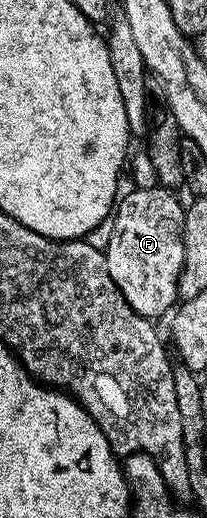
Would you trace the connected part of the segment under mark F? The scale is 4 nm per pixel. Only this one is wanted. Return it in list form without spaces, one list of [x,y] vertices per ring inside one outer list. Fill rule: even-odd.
[[[165,187],[150,190],[134,188],[130,195],[121,198],[116,205],[111,241],[105,249],[108,271],[113,272],[124,290],[124,299],[141,317],[158,319],[161,313],[169,314],[179,300],[178,280],[184,267],[182,228],[186,222],[186,209],[174,197],[177,196]]]

